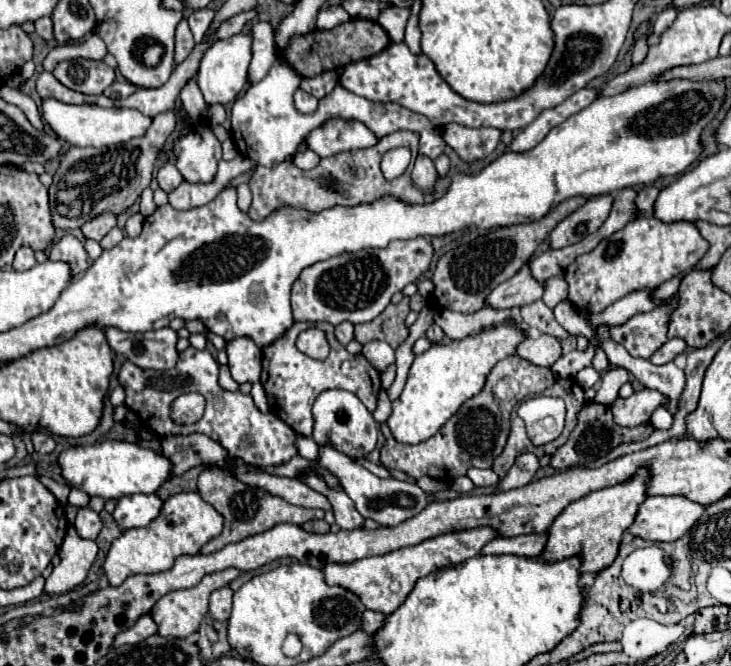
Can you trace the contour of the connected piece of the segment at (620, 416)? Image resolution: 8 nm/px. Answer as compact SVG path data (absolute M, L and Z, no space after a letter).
M640 389L632 397L622 399L618 397L610 409L614 413L614 421L622 427L638 427L642 423L648 423L652 413L658 407L670 407L670 399L654 389Z

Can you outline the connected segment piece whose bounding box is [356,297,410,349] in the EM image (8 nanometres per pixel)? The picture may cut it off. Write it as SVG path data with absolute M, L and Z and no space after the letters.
M404 297L398 305L388 305L374 321L356 325L356 341L360 345L366 345L374 339L390 343L394 349L406 339L408 329L404 325L404 317L408 315L408 297Z

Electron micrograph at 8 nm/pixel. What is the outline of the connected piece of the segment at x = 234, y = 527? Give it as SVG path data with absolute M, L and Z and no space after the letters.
M210 467L210 469L200 473L200 477L198 477L198 493L206 503L210 503L224 517L224 531L218 537L210 539L200 549L200 553L204 553L204 555L214 553L214 551L222 549L228 543L236 543L236 541L242 541L242 539L246 539L250 535L264 533L264 531L272 529L278 523L304 525L310 519L322 519L324 517L322 509L306 509L306 507L290 505L280 497L274 497L274 495L270 495L270 493L266 493L262 489L248 487L248 485L236 481L228 471L224 471L220 467Z

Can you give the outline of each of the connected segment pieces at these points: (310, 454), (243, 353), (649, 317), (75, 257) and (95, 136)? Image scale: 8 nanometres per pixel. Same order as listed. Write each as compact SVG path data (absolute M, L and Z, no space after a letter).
M296 435L296 449L298 449L298 455L302 455L304 459L310 459L310 461L316 459L318 445L314 443L312 437L300 437L300 435Z
M236 337L228 341L228 367L236 383L256 383L262 371L262 349L250 337Z
M672 295L666 303L660 303L650 313L640 313L628 319L624 325L610 327L610 339L624 345L632 357L652 357L668 341L670 315L678 309L678 295Z
M66 235L58 243L54 243L48 257L50 257L50 261L64 261L64 263L68 263L72 277L80 275L82 271L86 271L90 267L88 255L84 251L84 245L72 235Z
M44 99L42 101L42 117L50 123L54 133L78 147L106 147L116 143L126 143L136 137L144 137L148 127L152 125L152 117L142 115L138 109L126 109L126 107L110 107L102 109L98 105L66 105L56 99Z

